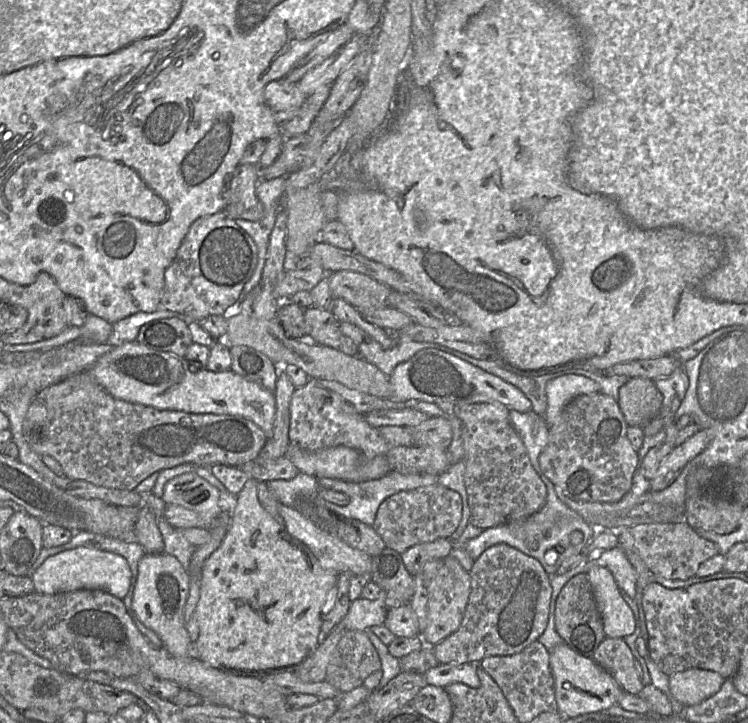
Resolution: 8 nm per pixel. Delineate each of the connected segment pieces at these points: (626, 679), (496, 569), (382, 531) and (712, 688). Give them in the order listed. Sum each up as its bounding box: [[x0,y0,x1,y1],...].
[[592,638,644,695],[431,544,552,664],[374,483,462,555],[669,668,725,707]]

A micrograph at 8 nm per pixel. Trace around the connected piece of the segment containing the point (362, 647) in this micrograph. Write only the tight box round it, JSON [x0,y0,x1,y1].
[325,630,382,693]

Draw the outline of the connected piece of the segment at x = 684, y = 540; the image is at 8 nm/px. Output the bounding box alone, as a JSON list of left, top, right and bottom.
[617,522,720,580]

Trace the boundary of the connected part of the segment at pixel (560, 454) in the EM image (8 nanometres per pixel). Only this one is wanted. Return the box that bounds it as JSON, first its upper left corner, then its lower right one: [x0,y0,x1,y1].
[539,393,639,503]

